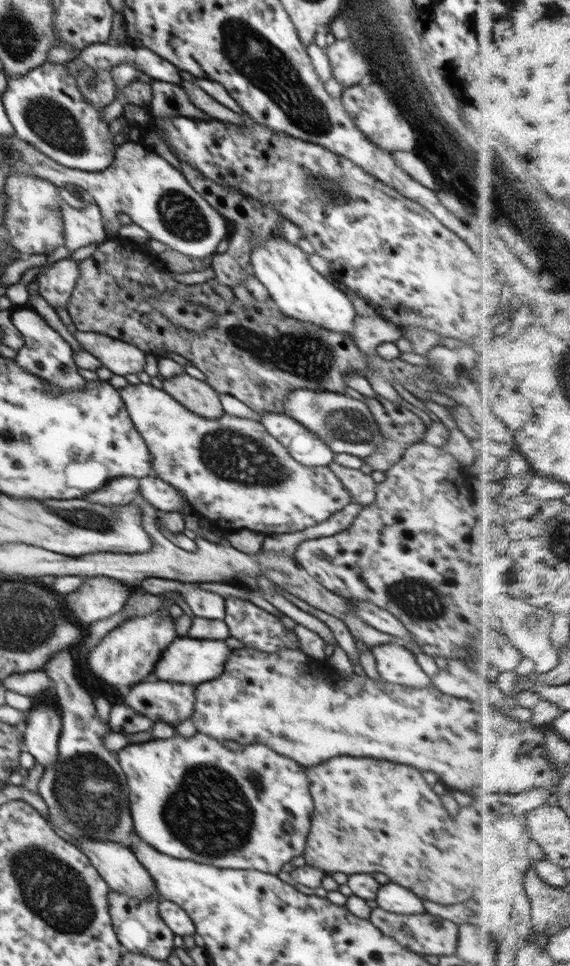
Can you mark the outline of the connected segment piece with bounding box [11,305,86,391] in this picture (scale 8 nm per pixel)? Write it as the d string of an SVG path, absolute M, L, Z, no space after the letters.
M25 306L13 308L11 316L14 326L23 334L24 346L17 350L14 361L23 370L34 374L39 378L44 378L48 383L66 391L66 389L82 389L86 385L86 380L78 374L77 364L73 359L73 351L68 342L36 312L32 307Z

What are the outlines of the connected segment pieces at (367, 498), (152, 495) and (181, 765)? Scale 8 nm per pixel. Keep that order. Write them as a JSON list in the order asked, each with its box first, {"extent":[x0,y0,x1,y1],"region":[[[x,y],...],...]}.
[{"extent":[328,460,377,506],"region":[[[334,460],[330,462],[328,467],[334,476],[340,479],[342,485],[350,491],[352,502],[367,506],[376,500],[375,488],[377,483],[371,475],[362,473],[360,469],[353,469],[336,463]]]},{"extent":[139,474,187,512],"region":[[[154,474],[139,479],[140,494],[154,508],[164,512],[180,512],[187,498],[182,491],[160,480]]]},{"extent":[118,733,314,875],"region":[[[196,733],[190,738],[178,734],[166,739],[151,739],[152,742],[131,741],[118,754],[118,764],[126,775],[126,783],[130,789],[130,814],[132,815],[135,833],[146,845],[152,846],[154,850],[180,860],[194,860],[200,864],[210,864],[218,868],[234,870],[260,870],[268,874],[277,875],[286,862],[303,854],[311,829],[312,813],[314,812],[312,795],[310,794],[310,779],[306,773],[306,767],[296,761],[278,754],[264,744],[240,745],[239,750],[226,748],[226,742],[216,740],[204,733]]]}]

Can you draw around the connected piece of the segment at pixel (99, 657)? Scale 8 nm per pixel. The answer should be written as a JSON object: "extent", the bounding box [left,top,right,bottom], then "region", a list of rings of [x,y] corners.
{"extent":[86,611,177,693],"region":[[[155,611],[148,616],[125,620],[124,624],[108,632],[90,651],[86,664],[89,664],[92,673],[102,682],[116,686],[117,690],[124,693],[134,684],[151,678],[160,654],[177,637],[174,619],[161,614],[160,611]]]}

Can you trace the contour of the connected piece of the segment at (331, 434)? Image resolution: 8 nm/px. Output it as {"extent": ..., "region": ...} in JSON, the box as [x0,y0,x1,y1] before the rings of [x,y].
{"extent":[284,388,384,459],"region":[[[304,388],[294,390],[294,392],[288,394],[288,400],[284,402],[284,413],[316,433],[332,451],[338,454],[352,454],[352,456],[366,459],[371,456],[378,446],[384,444],[384,435],[382,435],[382,431],[380,431],[380,427],[378,427],[378,423],[376,423],[376,419],[374,419],[368,405],[364,401],[340,393],[328,392],[328,390],[318,390],[316,392],[316,390],[304,390]]]}

